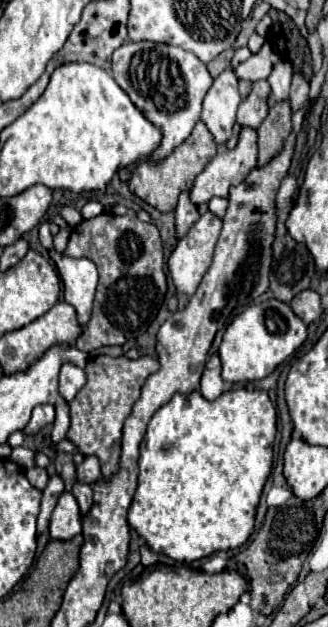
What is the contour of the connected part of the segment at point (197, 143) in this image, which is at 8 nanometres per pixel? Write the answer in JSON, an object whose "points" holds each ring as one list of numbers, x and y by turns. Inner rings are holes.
{"points":[[199,120,191,132,191,136,177,146,169,156,165,156,159,162,149,162,147,158,141,160,129,180,129,190,133,194,137,194,139,198,143,198,147,204,155,206,161,212,169,212,177,206,177,198,183,190,189,190,193,186,193,180,197,178,197,174,203,172,205,164,217,154,217,144,215,138,211,136,211,132,207,130,207,126]]}

